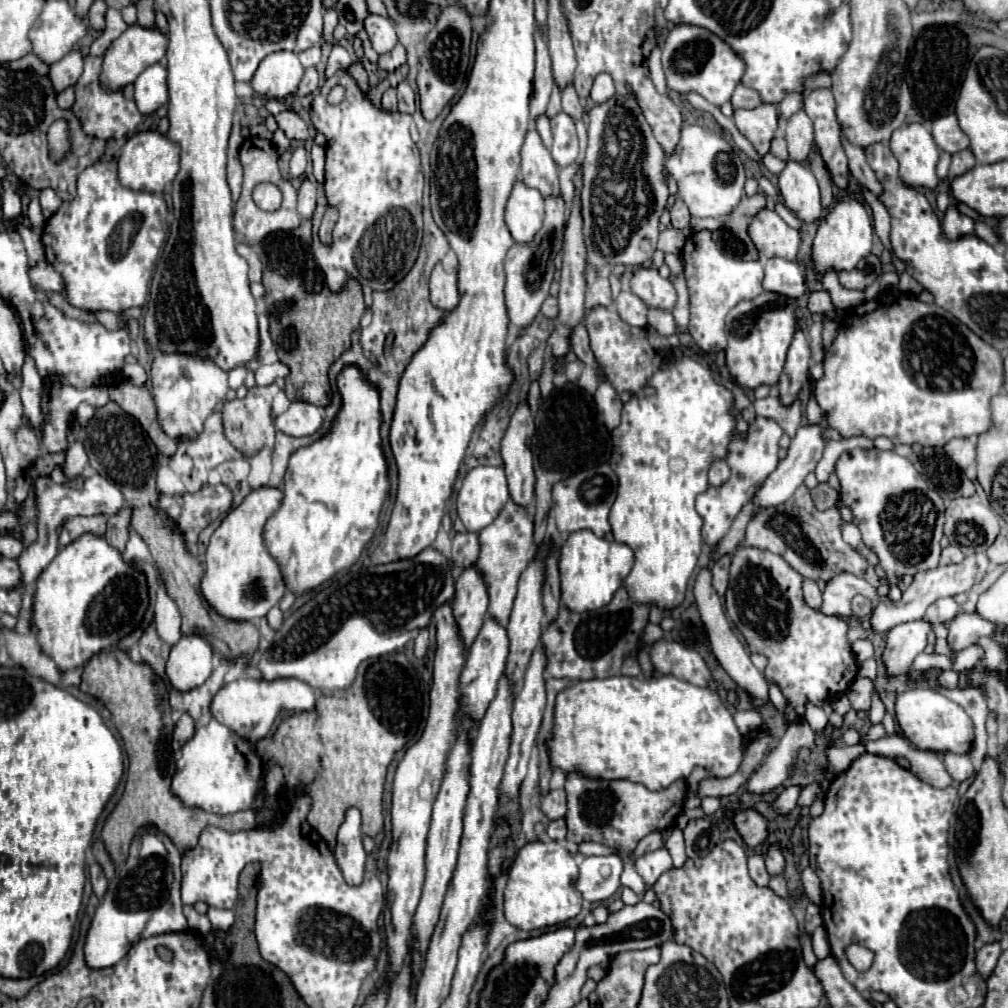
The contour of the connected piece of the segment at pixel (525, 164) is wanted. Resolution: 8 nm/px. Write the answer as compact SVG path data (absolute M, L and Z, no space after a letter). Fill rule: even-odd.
M534 128L528 130L522 146L522 180L528 188L536 188L542 198L552 196L552 192L560 192L558 166L548 148L542 146L542 140Z

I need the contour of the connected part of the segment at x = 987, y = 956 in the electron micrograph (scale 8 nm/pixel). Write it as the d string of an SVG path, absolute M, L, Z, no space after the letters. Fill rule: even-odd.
M990 942L990 944L984 944L978 952L976 952L976 968L978 972L988 978L990 972L994 970L998 958L1002 954L1002 948L1000 948L1000 942Z

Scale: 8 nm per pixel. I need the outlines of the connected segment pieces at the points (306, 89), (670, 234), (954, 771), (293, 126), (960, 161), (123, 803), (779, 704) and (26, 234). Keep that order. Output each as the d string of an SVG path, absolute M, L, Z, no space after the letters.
M308 68L300 80L300 88L296 90L296 96L308 96L312 94L316 88L318 88L318 82L320 82L320 76L316 72L316 68Z
M664 228L660 232L660 240L658 240L658 248L662 252L674 252L674 254L680 254L682 248L684 248L684 242L686 242L686 234L682 230L676 230L676 228Z
M952 752L944 754L944 766L946 766L946 772L952 776L952 780L956 782L962 782L974 774L974 766L966 754L962 756L952 754Z
M282 112L276 116L276 122L288 140L306 140L308 138L308 126L296 112Z
M966 148L966 150L962 150L962 152L952 154L952 164L950 164L948 180L952 182L956 176L960 176L960 174L968 172L974 164L976 164L976 158L974 158L974 154L972 154L968 148Z
M118 648L110 652L100 652L92 656L92 660L84 666L80 690L100 698L112 712L114 724L122 734L130 762L124 794L102 826L102 840L114 864L122 864L126 860L130 842L136 830L144 824L158 826L158 830L170 836L180 850L196 846L200 832L208 824L214 824L227 832L250 830L256 826L256 808L262 805L262 796L255 799L254 806L250 810L236 812L232 816L216 816L212 812L204 812L202 808L188 808L182 804L178 796L172 796L170 792L174 774L174 756L170 746L170 728L174 730L172 708L168 704L168 688L164 680L154 674L150 664L132 662L128 652Z
M770 684L770 702L776 706L776 710L778 710L778 712L782 712L782 714L786 716L788 702L786 702L786 698L782 696L780 688L778 688L778 686L774 686L774 684Z
M18 224L18 226L16 226L16 230L18 230L18 234L20 234L22 242L26 244L28 260L30 260L32 264L36 264L40 258L44 258L44 246L42 246L42 242L40 242L40 236L38 236L38 234L34 234L34 232L30 232L24 224Z

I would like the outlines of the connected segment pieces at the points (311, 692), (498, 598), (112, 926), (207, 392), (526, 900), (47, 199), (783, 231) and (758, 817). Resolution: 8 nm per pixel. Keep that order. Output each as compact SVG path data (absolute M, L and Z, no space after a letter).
M236 680L230 684L224 684L220 688L220 692L216 692L216 696L212 698L210 704L210 714L220 720L224 726L232 728L232 732L236 732L238 736L242 736L244 740L248 740L250 744L262 740L270 728L272 722L276 720L276 716L282 710L288 712L300 712L300 710L314 710L318 692L308 686L306 682L300 680L274 680L274 682L266 682L266 680Z
M512 500L506 502L500 516L486 528L478 532L480 540L480 556L476 560L476 570L484 576L484 582L488 586L488 616L494 618L500 626L508 624L512 604L516 598L516 588L520 580L520 572L528 568L528 560L536 554L534 540L532 540L534 524L528 516L528 510L522 506L516 506Z
M146 832L140 838L140 862L128 874L122 872L108 884L102 904L96 908L88 936L86 936L86 964L90 968L108 968L120 962L126 952L142 938L158 936L166 932L188 930L186 918L182 914L180 900L180 850L168 852L158 834Z
M154 352L150 382L160 428L176 442L194 440L202 432L204 420L212 414L218 402L226 400L228 392L228 372L200 356Z
M528 842L524 844L506 876L504 886L504 916L520 930L538 930L546 926L560 926L574 918L582 908L582 896L574 888L578 878L578 864L574 856L558 842Z
M44 188L44 192L40 194L40 206L42 206L44 218L50 218L60 208L60 204L62 200L58 198L58 194L52 188Z
M760 210L752 220L748 234L758 252L766 258L780 256L784 260L796 260L800 248L800 232L788 226L774 210Z
M740 810L734 814L732 818L736 832L742 836L742 840L746 842L746 846L750 850L754 850L758 844L762 844L762 840L766 838L766 818L762 814L758 814L756 810Z

